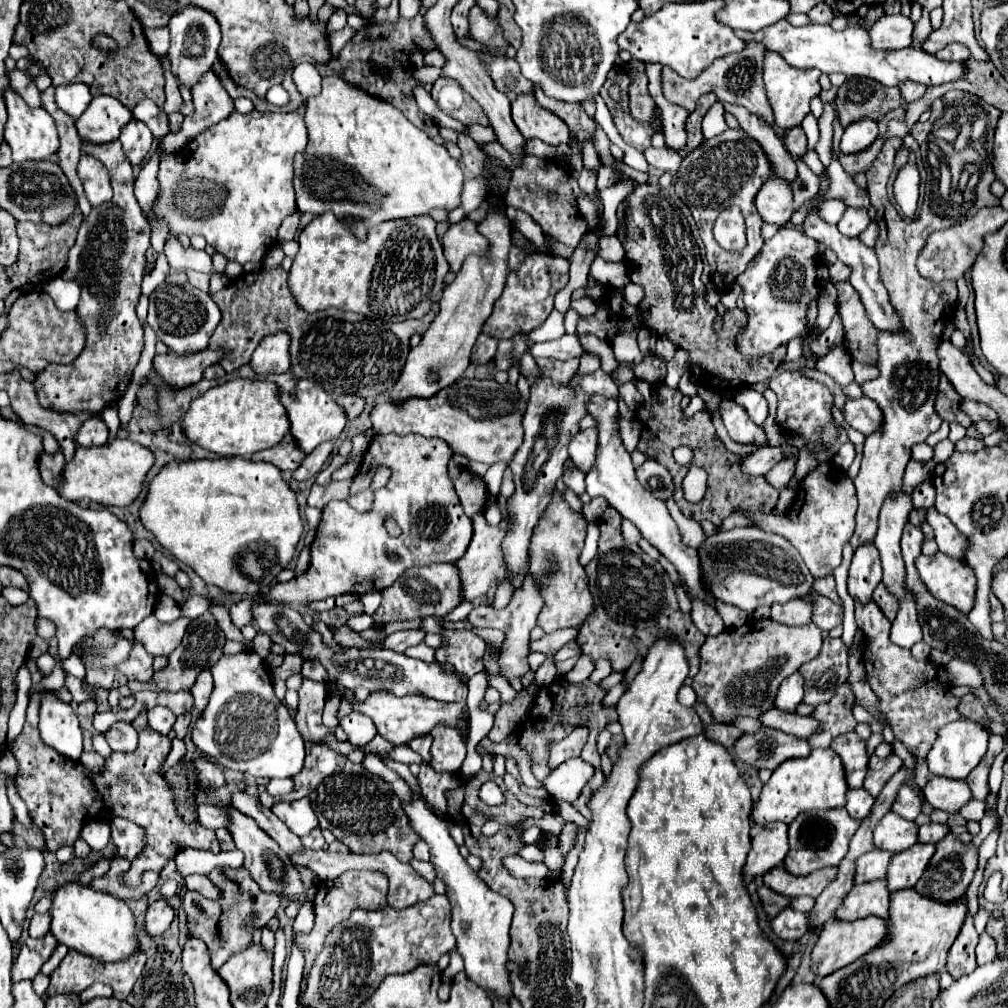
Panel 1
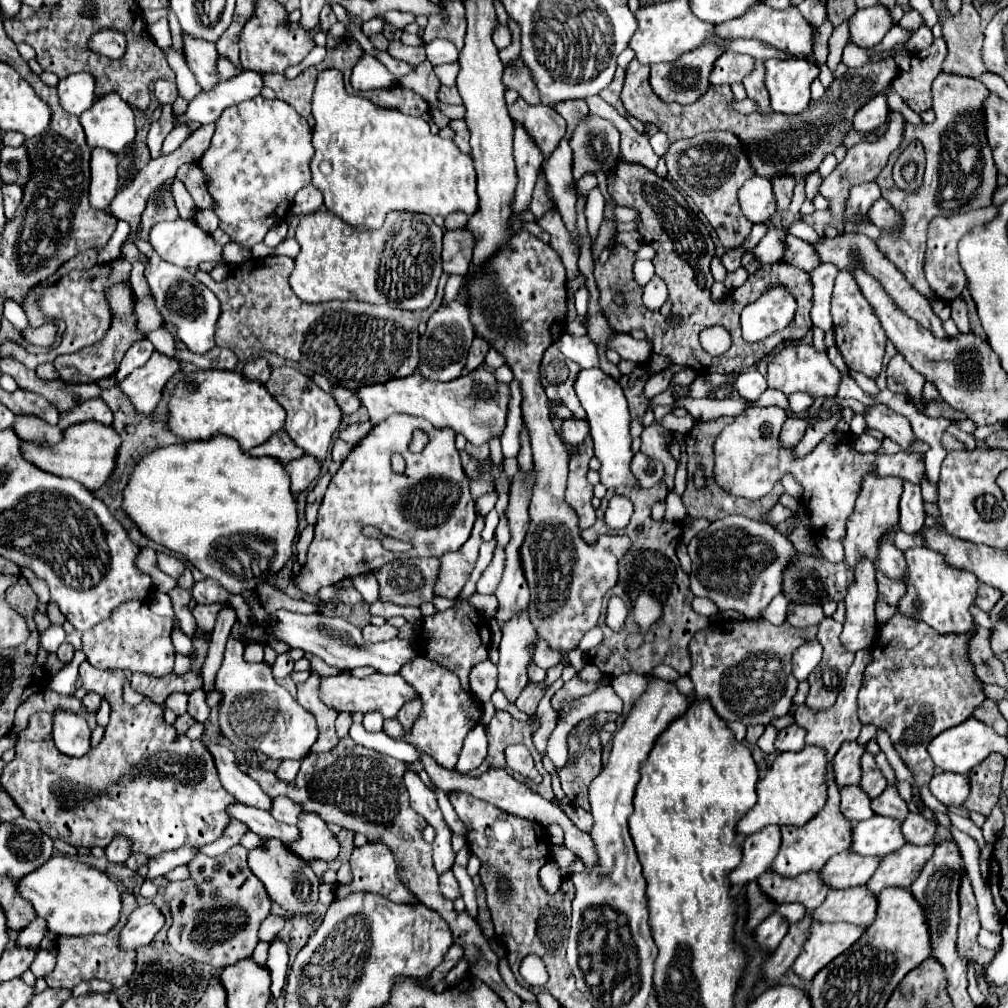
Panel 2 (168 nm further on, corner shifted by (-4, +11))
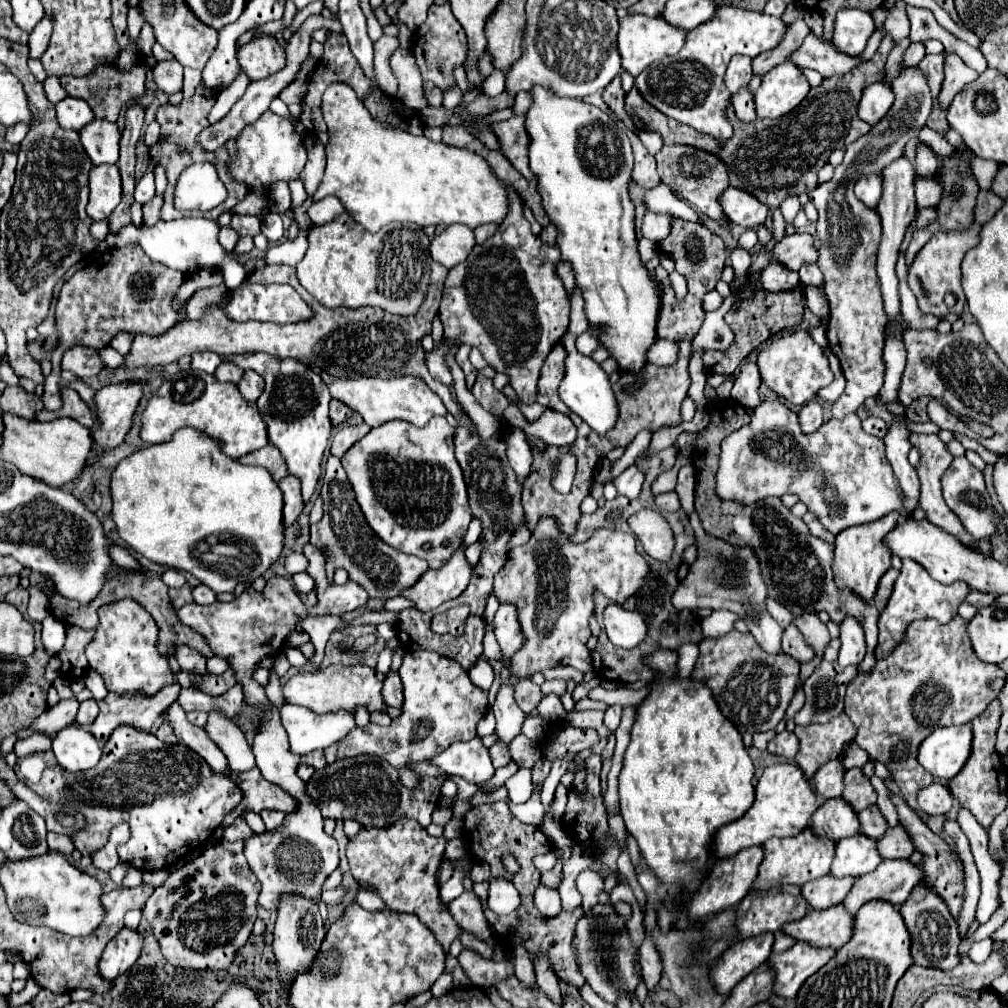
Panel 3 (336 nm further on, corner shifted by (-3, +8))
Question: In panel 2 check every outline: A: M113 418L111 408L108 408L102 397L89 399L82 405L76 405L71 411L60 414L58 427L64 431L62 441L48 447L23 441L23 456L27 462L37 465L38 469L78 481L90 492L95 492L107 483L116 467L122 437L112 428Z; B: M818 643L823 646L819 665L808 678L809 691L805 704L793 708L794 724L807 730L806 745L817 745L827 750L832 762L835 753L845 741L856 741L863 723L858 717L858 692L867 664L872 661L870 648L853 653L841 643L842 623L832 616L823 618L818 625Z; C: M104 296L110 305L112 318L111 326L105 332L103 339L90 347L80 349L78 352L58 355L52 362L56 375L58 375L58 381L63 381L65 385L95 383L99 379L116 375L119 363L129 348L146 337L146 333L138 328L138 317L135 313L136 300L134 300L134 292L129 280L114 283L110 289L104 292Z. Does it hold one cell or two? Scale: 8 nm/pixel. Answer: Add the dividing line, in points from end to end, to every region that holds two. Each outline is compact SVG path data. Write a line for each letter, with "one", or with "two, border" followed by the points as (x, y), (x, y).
A: two, border (111, 426), (94, 420), (86, 420), (71, 424), (65, 432)
B: two, border (856, 653), (846, 672), (843, 686), (833, 704), (825, 708), (811, 708), (804, 704)
C: one

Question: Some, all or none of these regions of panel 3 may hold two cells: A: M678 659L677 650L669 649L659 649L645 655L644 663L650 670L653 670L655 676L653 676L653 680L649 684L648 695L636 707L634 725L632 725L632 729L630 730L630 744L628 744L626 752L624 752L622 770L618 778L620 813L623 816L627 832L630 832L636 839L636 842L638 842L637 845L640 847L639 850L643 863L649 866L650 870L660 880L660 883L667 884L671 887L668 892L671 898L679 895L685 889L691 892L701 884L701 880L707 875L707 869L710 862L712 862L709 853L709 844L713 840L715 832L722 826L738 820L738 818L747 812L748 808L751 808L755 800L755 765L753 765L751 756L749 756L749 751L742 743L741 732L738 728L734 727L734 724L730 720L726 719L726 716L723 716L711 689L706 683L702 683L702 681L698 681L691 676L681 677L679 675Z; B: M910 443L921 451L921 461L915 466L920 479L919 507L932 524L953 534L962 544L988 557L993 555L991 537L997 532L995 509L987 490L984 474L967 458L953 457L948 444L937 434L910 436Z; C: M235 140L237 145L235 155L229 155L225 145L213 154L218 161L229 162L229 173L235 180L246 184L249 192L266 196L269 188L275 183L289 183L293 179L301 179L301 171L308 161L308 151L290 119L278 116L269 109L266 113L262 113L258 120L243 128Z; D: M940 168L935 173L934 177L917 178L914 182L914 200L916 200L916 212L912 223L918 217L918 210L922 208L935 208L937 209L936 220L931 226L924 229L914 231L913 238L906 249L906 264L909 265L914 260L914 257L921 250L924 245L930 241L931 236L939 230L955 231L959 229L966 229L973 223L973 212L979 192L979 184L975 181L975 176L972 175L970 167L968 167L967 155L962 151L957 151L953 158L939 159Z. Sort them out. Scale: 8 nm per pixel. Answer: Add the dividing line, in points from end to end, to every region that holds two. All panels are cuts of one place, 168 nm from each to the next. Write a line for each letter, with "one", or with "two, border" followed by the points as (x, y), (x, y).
A: one
B: two, border (954, 457), (940, 476), (942, 498), (969, 534), (975, 538), (990, 539)
C: one
D: two, border (934, 177), (942, 185), (943, 189), (942, 196), (936, 206)

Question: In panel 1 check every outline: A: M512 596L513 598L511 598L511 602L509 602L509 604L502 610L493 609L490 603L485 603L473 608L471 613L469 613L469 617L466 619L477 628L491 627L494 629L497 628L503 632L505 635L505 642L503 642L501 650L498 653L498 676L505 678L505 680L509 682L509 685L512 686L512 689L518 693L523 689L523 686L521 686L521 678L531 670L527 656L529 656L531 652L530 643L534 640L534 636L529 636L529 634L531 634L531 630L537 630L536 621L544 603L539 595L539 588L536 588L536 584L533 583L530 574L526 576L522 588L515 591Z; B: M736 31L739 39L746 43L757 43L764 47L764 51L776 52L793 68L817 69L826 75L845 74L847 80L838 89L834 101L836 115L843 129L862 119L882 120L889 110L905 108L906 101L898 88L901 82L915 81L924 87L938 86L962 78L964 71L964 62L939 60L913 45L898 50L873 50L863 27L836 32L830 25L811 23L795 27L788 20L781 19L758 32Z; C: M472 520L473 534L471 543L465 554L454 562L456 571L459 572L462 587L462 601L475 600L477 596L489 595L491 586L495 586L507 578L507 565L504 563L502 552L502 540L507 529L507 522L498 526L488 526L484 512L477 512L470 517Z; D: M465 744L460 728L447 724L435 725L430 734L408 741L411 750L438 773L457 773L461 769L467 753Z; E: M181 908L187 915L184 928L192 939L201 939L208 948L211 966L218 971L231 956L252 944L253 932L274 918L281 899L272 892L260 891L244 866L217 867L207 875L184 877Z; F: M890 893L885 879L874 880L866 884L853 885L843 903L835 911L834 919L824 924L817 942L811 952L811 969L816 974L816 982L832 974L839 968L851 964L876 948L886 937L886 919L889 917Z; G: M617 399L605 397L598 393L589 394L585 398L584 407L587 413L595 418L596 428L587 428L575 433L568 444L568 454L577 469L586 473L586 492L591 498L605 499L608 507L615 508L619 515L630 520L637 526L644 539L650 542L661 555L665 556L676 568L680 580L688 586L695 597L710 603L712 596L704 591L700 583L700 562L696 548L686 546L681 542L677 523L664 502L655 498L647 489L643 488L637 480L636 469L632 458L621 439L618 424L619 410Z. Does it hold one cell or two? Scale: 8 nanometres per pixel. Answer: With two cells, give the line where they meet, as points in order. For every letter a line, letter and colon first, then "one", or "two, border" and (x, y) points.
A: one
B: two, border (847, 77), (864, 76), (875, 79), (884, 85), (897, 87)
C: one
D: two, border (430, 733), (431, 744), (428, 763)
E: two, border (206, 875), (219, 890), (219, 895), (215, 899), (210, 899), (196, 890), (183, 890)
F: two, border (834, 919), (852, 921), (866, 918), (869, 915), (876, 915), (885, 920)
G: two, border (596, 428), (595, 456), (586, 472)

